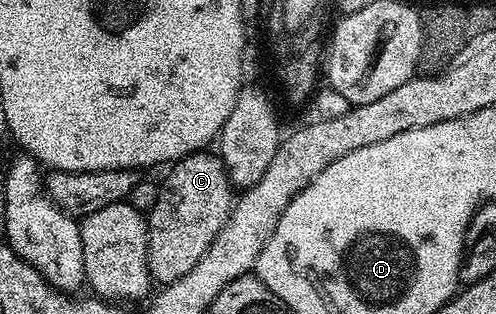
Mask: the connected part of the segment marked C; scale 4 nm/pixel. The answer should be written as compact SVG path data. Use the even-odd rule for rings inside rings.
M210 151L193 153L185 157L183 161L175 161L170 171L166 182L164 180L161 182L158 198L150 208L146 227L148 267L151 278L159 286L171 285L174 281L180 280L184 275L188 275L188 271L192 271L192 267L196 267L196 263L200 263L204 251L208 251L208 247L212 247L212 239L216 239L216 235L220 235L236 200L235 194L232 192L230 177L226 173L226 164L223 163L221 156L214 154L213 157Z

